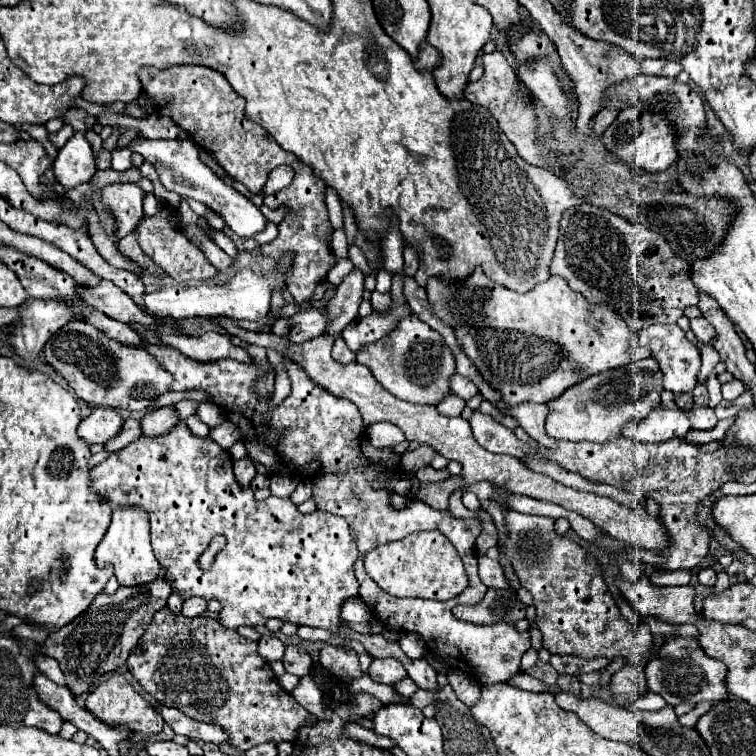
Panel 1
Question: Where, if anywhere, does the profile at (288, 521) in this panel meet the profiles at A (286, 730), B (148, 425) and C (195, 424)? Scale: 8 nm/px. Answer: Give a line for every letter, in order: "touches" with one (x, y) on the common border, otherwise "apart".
A: touches (225, 625)
B: touches (161, 435)
C: touches (193, 433)

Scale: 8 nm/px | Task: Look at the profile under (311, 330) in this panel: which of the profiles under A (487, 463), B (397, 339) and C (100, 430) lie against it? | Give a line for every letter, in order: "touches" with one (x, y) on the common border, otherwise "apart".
A: touches (300, 342)
B: apart
C: apart

